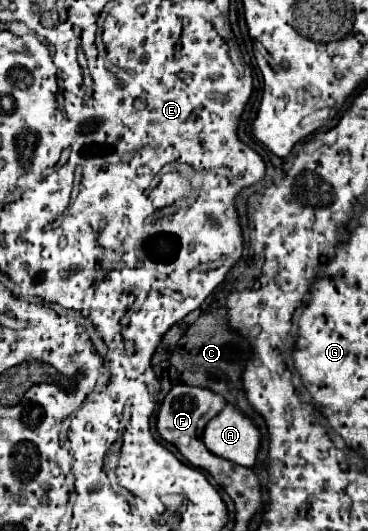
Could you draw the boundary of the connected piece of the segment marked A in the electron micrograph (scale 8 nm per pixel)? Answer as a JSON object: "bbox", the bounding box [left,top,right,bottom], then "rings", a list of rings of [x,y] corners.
{"bbox":[202,404,262,466],"rings":[[[228,404],[208,422],[202,440],[216,456],[242,466],[254,466],[262,446],[262,432],[240,408]]]}

